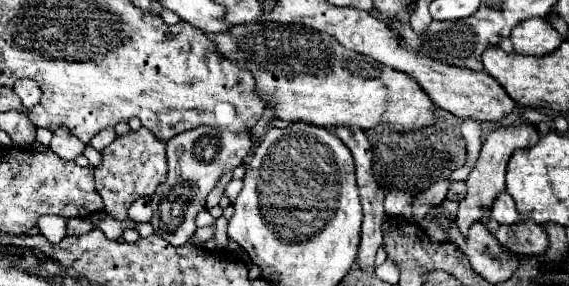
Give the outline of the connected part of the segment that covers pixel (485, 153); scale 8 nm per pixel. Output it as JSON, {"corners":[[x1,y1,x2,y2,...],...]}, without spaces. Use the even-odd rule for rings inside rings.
{"corners":[[531,126,497,128,497,130,493,130,487,136,487,140,485,140,485,144,481,148,481,154,477,158,477,164,469,172,469,178,467,178,467,196,465,196,465,200,459,202,459,210,455,214,455,224,457,224,457,228,459,228,459,232,463,236,467,236,467,230,471,228,471,224,485,220,485,210,489,210,493,206,495,198,505,190,505,170,507,170,507,162,509,162,511,154,515,150,527,150,527,148,535,146,537,140,539,140,539,134]]}

